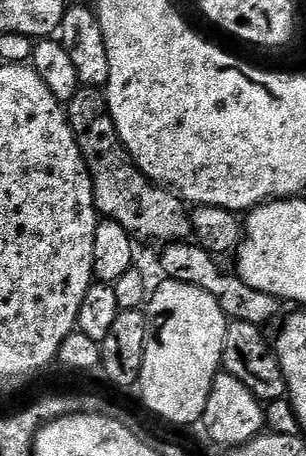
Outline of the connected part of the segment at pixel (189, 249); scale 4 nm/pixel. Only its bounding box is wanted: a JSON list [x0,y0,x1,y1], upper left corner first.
[161,241,284,328]

